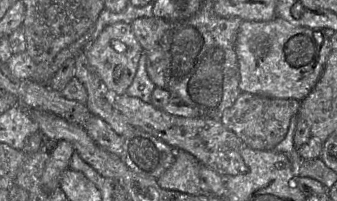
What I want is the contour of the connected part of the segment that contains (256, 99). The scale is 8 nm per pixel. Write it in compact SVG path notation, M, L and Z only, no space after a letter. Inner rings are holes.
M241 92L234 104L224 110L219 120L227 129L233 131L244 145L255 150L271 151L284 139L291 119L298 114L299 105L300 101L296 99L270 98Z

